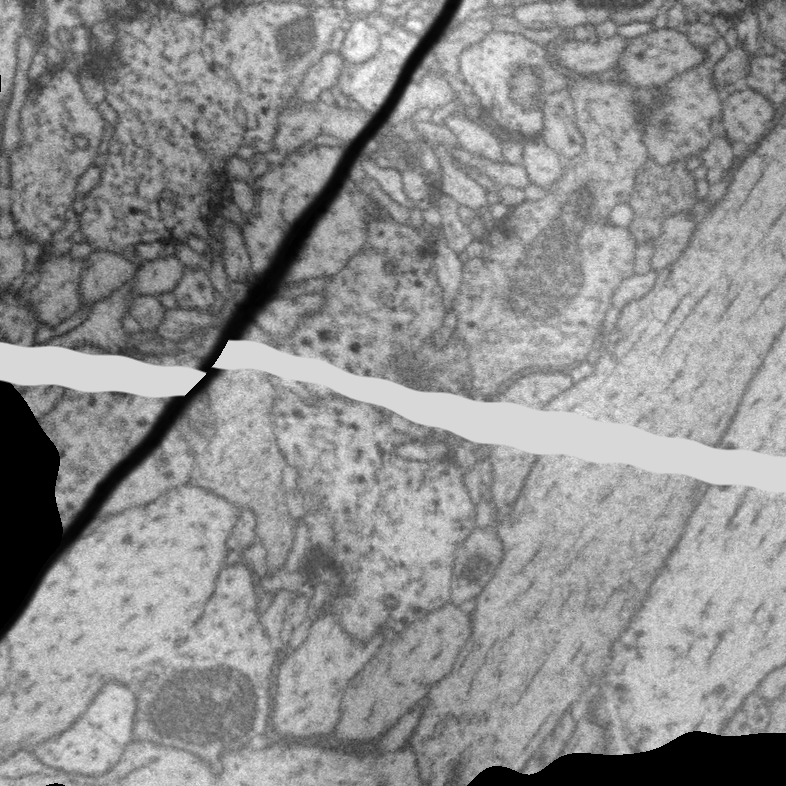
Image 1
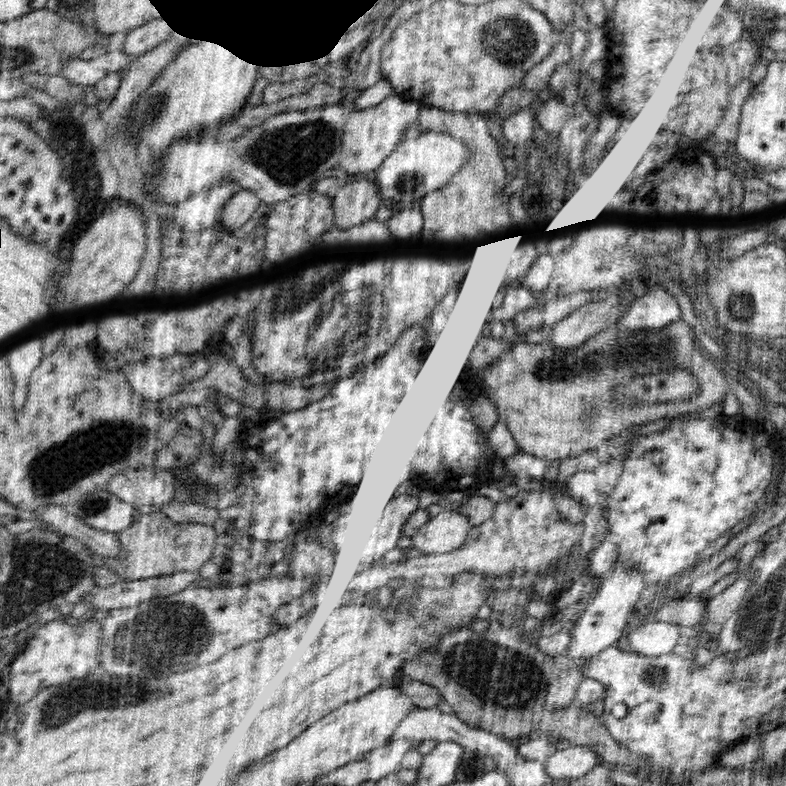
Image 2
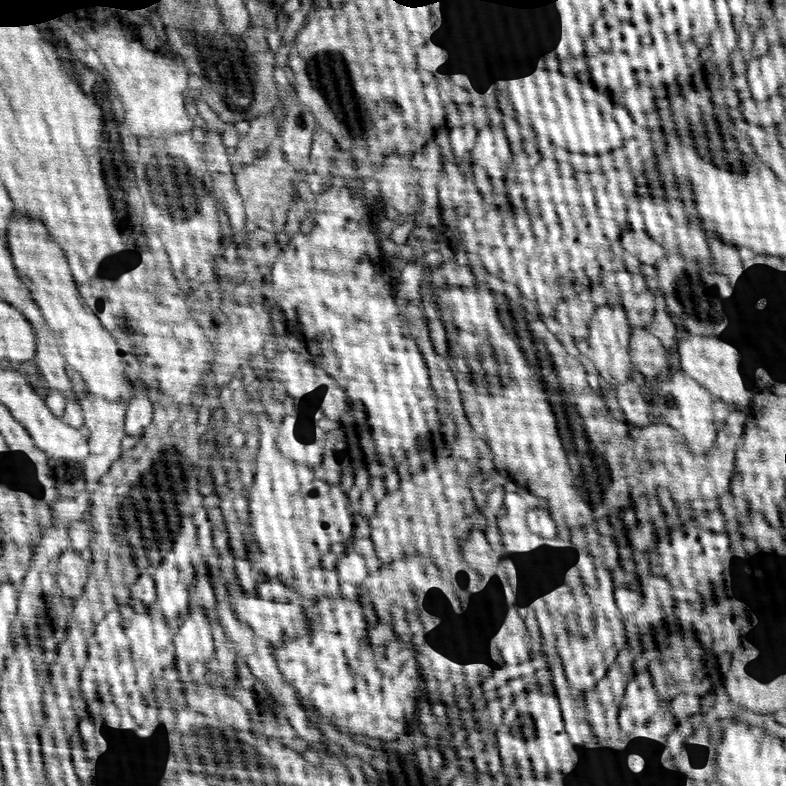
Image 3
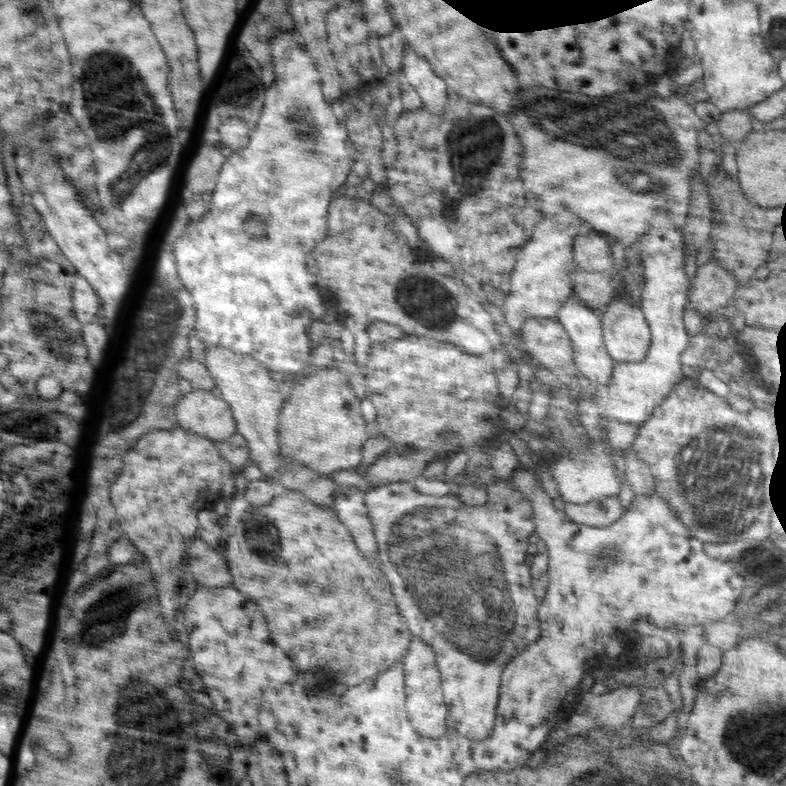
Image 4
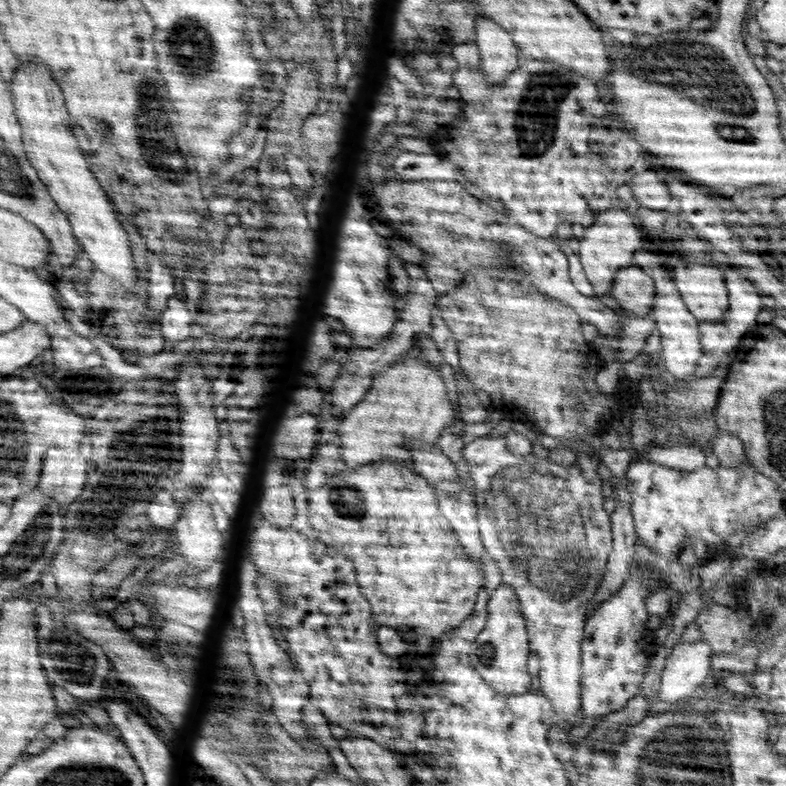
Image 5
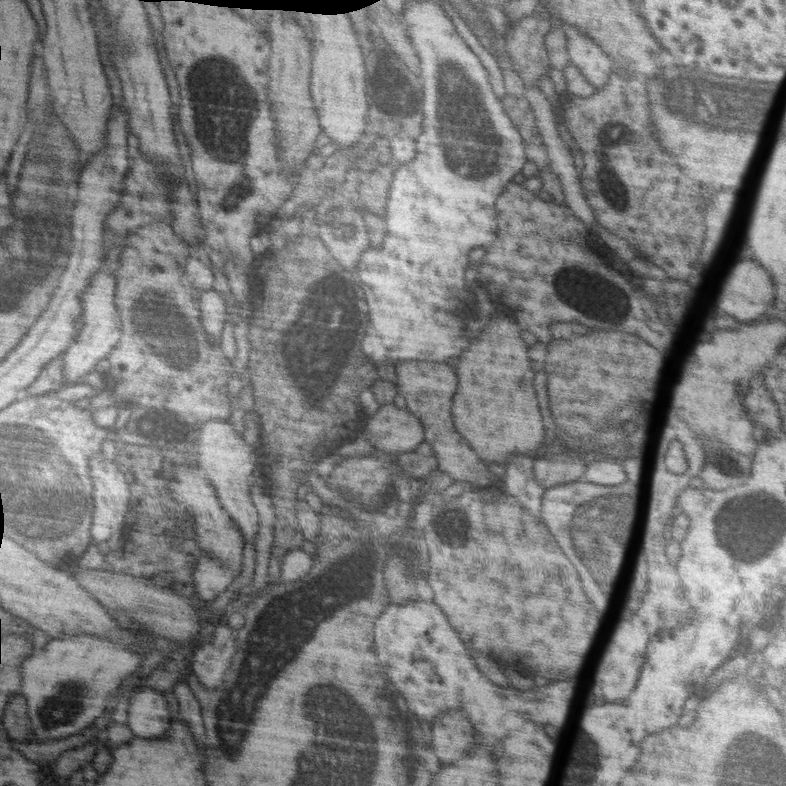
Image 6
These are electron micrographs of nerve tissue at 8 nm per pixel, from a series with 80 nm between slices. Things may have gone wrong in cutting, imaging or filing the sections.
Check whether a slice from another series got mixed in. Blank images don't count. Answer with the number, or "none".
1

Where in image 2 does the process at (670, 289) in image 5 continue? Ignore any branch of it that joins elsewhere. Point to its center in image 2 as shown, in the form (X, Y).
(418, 165)

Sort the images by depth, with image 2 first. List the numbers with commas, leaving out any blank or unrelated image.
2, 3, 5, 4, 6

